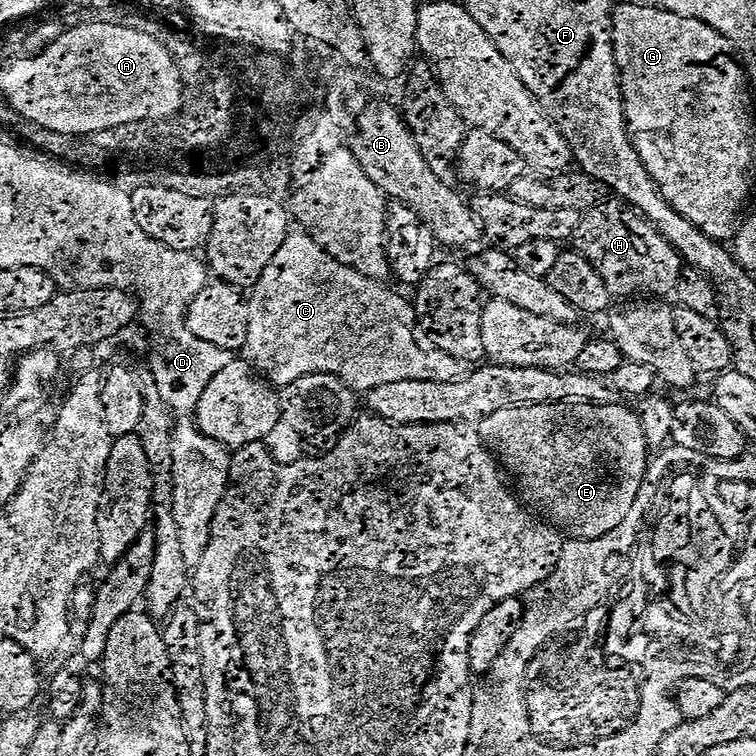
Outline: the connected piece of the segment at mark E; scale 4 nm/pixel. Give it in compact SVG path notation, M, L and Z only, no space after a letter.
M580 402L575 406L543 404L498 410L498 414L490 414L490 418L481 420L478 427L489 452L516 475L524 491L523 499L529 505L536 504L541 492L544 501L540 504L539 515L572 540L597 540L613 532L626 514L630 514L630 506L634 506L634 498L638 498L638 490L648 473L650 449L642 434L639 415L615 402L599 406L591 402Z

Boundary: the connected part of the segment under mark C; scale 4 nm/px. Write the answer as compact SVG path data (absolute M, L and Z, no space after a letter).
M293 231L247 297L248 363L273 386L289 384L306 374L334 374L344 385L360 394L386 386L386 382L454 382L468 375L470 368L465 361L437 348L420 345L415 307L409 301L407 304L398 293L391 292L388 286L338 262L303 231Z

